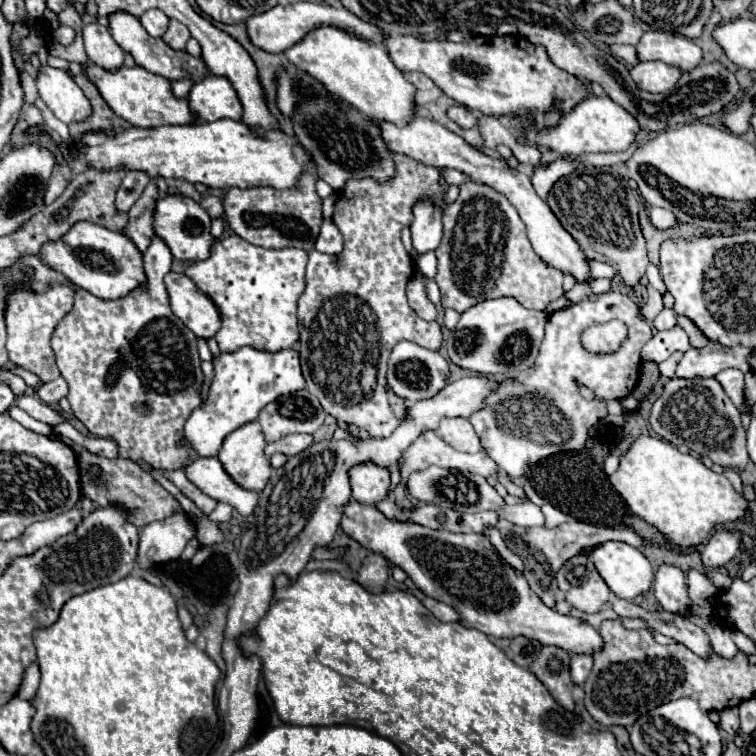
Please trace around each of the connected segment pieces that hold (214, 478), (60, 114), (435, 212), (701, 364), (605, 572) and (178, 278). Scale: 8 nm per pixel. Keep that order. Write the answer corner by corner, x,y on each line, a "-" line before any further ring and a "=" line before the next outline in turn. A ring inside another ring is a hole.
196,458
186,466
186,476
210,498
230,504
242,516
250,516
258,506
258,492
244,490
232,482
218,458
=
42,66
36,80
40,98
64,124
84,122
92,114
90,100
84,96
80,86
62,70
=
418,200
414,206
414,222
412,230
412,246
418,256
436,250
442,240
442,208
436,206
434,200
=
710,342
704,348
690,348
676,368
678,378
712,378
726,368
738,368
748,372
752,366
748,362
752,348
734,346
722,348
718,342
=
604,542
590,552
590,558
618,598
634,600
646,594
654,582
654,570
646,556
624,542
=
168,272
164,276
164,284
170,296
172,312
198,336
198,338
212,338
220,330
220,314
214,302
202,294
196,284
176,272

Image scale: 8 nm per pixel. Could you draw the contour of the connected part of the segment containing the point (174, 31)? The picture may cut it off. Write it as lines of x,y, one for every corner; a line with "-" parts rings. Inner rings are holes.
170,20
170,26
168,26
166,34
162,36
162,40
164,40
170,48
174,48
174,50
184,50
186,42
190,40
190,32
188,32
188,28
186,28
184,24
180,24
180,22
176,22
176,20

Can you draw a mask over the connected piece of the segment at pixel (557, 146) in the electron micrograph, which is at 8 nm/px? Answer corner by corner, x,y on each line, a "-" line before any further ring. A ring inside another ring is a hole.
590,96
584,102
580,102
570,114
562,116
562,120
556,128
528,130
526,136
528,136
528,140
532,140
540,146
552,148
566,156
576,156
576,154
584,154
584,152
624,152
634,142
634,138
640,130
642,130
642,126
638,124
638,120
630,112
626,112
620,104
612,102
608,96
604,96
604,98

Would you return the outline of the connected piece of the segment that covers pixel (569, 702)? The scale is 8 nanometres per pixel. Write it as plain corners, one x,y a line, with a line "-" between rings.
544,646
536,658
536,662
528,668
552,694
552,698
568,712
574,710
572,688
574,682
570,678
570,656
566,650
556,646

